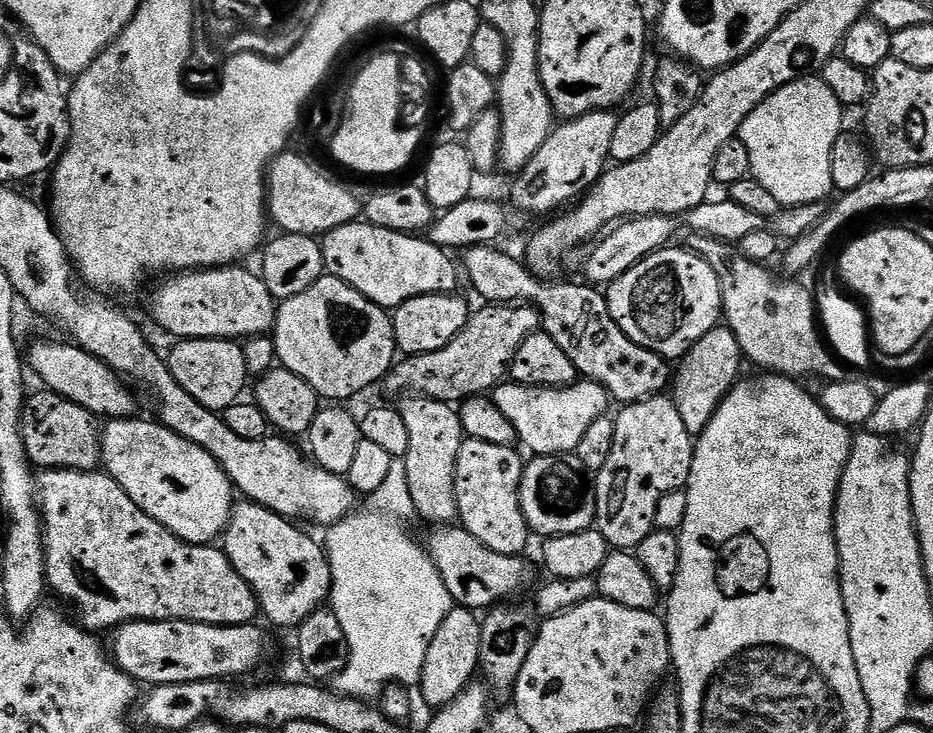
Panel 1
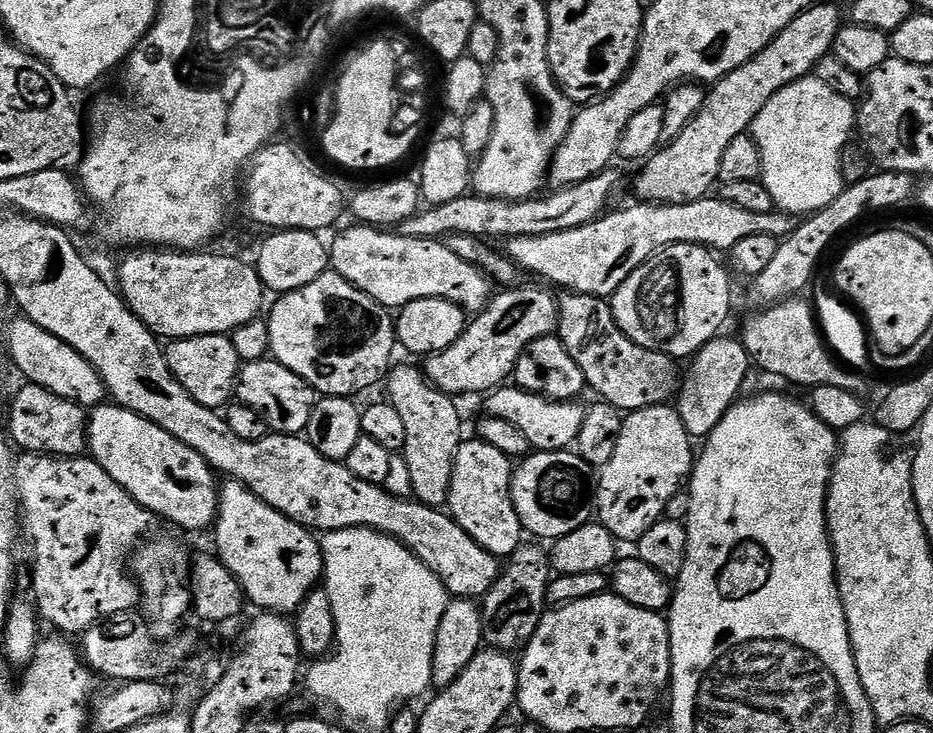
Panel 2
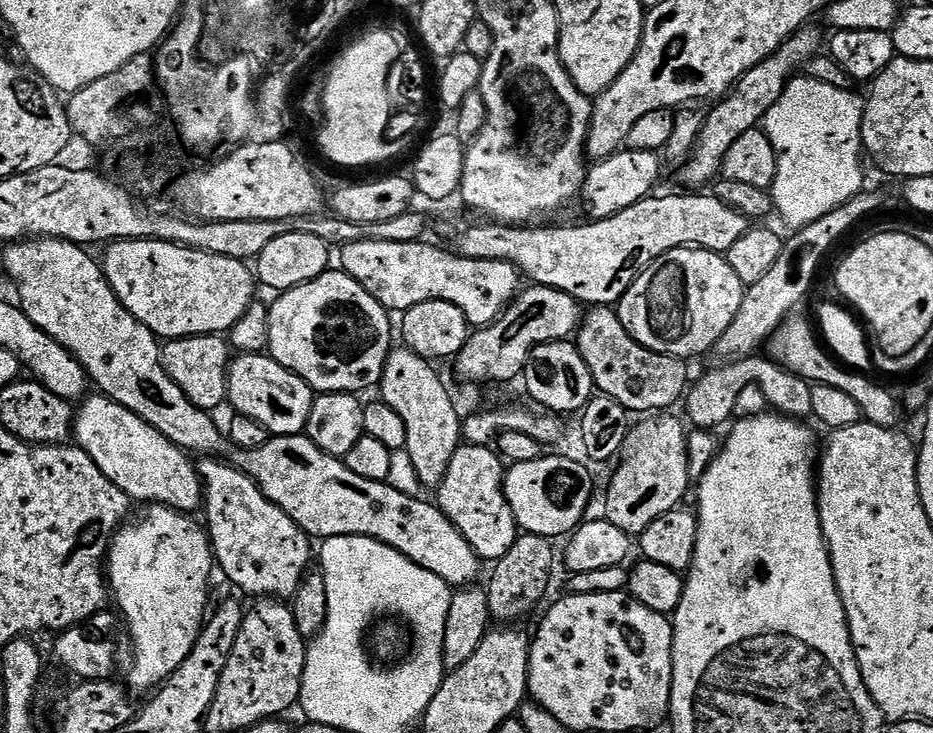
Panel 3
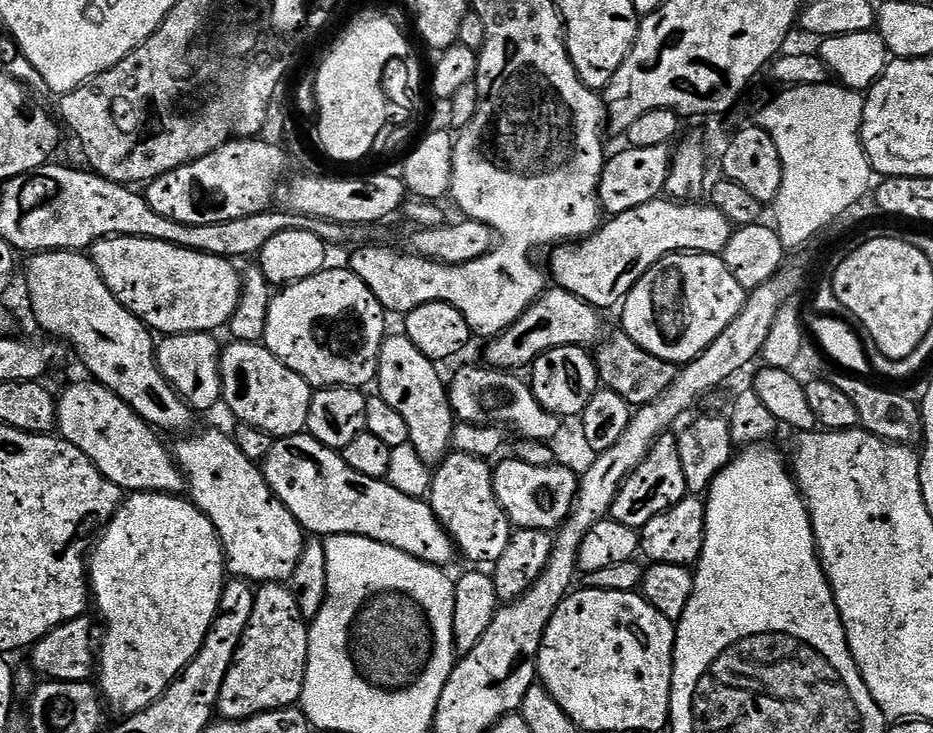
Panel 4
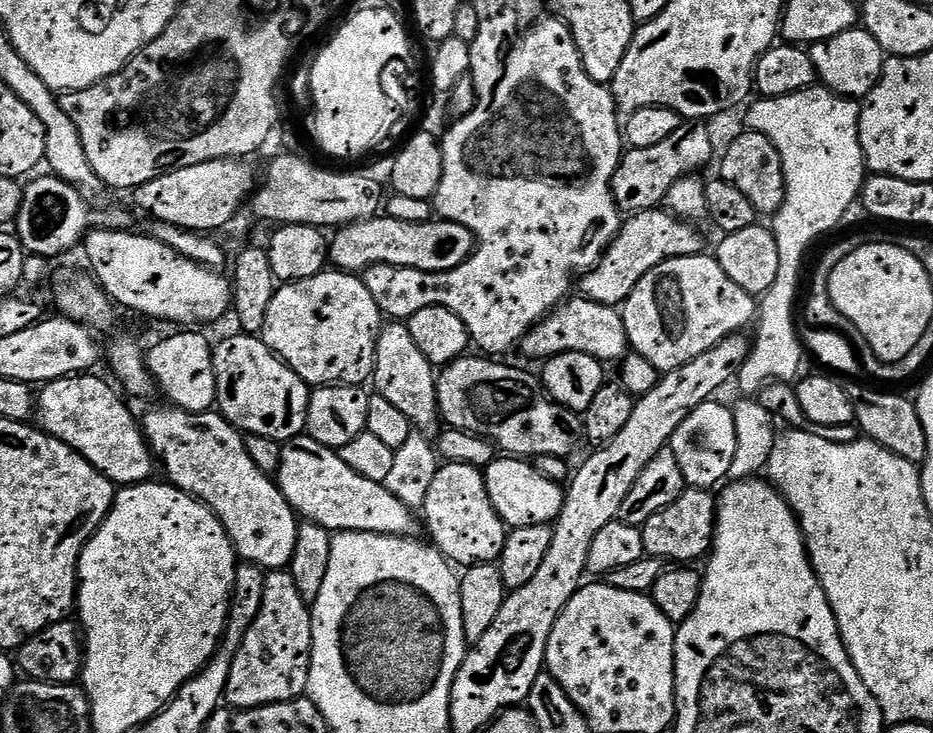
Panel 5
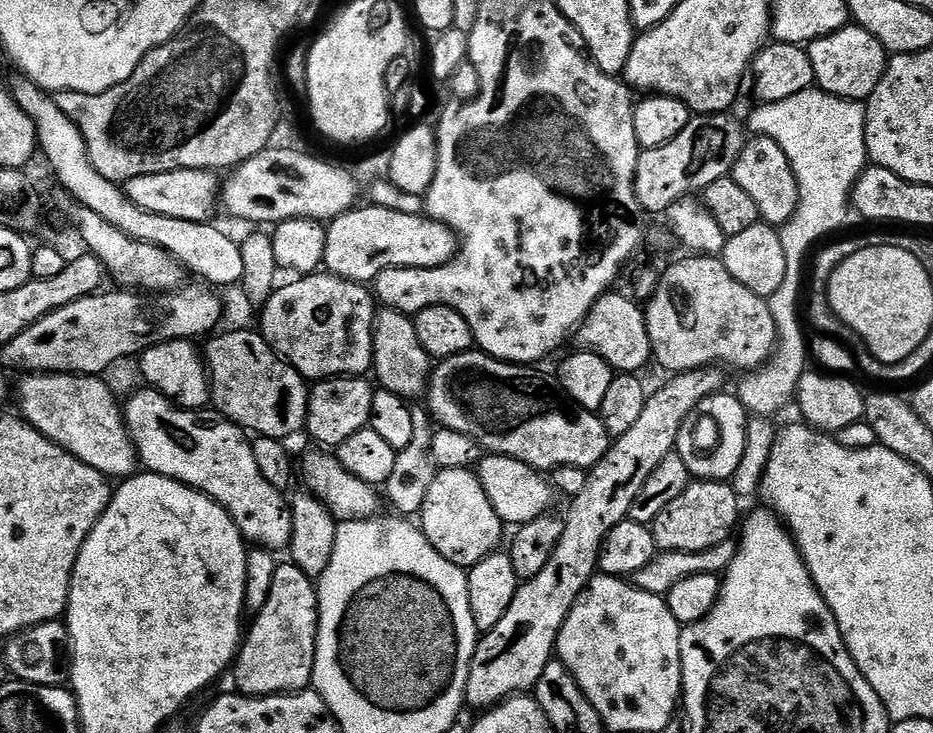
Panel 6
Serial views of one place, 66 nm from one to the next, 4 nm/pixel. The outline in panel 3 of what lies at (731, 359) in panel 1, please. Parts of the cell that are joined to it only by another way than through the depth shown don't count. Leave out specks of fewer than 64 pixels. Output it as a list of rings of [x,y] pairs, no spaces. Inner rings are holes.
[[[753,354],[723,364],[726,365],[708,371],[698,383],[695,384],[694,382],[685,393],[686,414],[694,424],[693,427],[700,430],[716,430],[716,427],[724,423],[724,425],[727,425],[729,423],[728,418],[731,419],[735,415],[738,395],[746,385],[750,384],[760,387],[767,405],[775,413],[799,420],[806,420],[812,416],[813,407],[810,394],[813,387],[809,384],[809,381],[794,375],[775,361]]]

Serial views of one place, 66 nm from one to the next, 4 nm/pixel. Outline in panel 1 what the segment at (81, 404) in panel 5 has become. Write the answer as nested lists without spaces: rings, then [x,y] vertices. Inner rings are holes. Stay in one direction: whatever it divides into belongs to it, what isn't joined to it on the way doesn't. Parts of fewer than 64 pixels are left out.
[[[141,418],[109,419],[103,425],[100,437],[100,458],[103,471],[130,494],[133,502],[150,518],[154,518],[163,528],[170,530],[180,540],[188,544],[212,544],[228,527],[234,507],[232,479],[224,473],[222,466],[202,446],[194,446],[186,438],[174,434],[164,424]]]

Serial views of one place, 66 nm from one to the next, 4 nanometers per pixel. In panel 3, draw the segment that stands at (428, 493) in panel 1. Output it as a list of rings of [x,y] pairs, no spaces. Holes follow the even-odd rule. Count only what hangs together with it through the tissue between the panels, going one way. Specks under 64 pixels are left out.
[[[403,346],[397,347],[388,353],[388,361],[384,363],[384,377],[380,379],[378,392],[384,403],[391,406],[402,417],[402,422],[406,422],[406,455],[412,463],[413,470],[416,471],[417,478],[426,487],[436,490],[446,478],[446,470],[450,470],[450,458],[454,458],[454,454],[460,449],[462,415],[460,416],[459,410],[456,409],[447,386],[440,381],[439,374],[432,368],[435,367],[429,361],[423,360],[410,349]]]

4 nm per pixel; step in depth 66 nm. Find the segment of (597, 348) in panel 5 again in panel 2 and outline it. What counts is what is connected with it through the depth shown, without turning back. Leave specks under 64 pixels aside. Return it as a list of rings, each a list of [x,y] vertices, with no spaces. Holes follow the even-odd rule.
[[[523,286],[509,287],[500,290],[488,301],[487,308],[483,312],[475,313],[467,321],[463,334],[446,350],[436,352],[433,356],[423,361],[422,371],[428,381],[439,392],[453,398],[460,396],[472,396],[475,392],[487,394],[501,386],[507,385],[513,379],[516,364],[522,358],[522,354],[534,342],[543,336],[551,336],[557,331],[557,297],[543,292],[540,288],[522,288]]]

